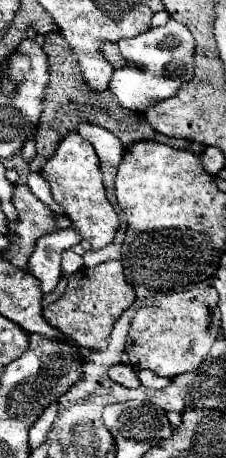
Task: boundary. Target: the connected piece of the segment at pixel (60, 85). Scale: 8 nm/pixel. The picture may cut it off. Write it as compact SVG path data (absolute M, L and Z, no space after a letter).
M58 30L48 32L44 36L42 50L48 56L48 76L50 76L50 82L46 86L46 96L44 96L44 102L42 102L42 116L40 116L40 124L38 124L38 130L36 130L36 148L38 148L38 154L30 162L30 170L40 172L42 164L54 154L54 150L66 138L66 134L72 132L72 130L76 130L78 124L82 124L82 120L110 130L122 142L122 146L126 146L126 148L130 144L136 144L136 142L142 142L142 140L154 140L154 142L162 142L162 144L172 146L172 148L190 150L194 154L202 154L204 152L202 144L180 142L178 138L170 138L170 136L162 136L162 134L154 132L154 128L150 128L150 124L146 124L144 114L138 114L138 112L122 108L120 102L116 100L116 96L110 90L100 92L100 94L92 92L86 86L86 82L82 80L76 56L72 54L68 42L64 40L64 36Z

